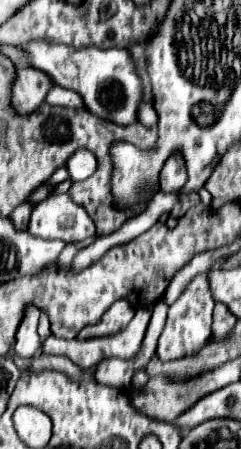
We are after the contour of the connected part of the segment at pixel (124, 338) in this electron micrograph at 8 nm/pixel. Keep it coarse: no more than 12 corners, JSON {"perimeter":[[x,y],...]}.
{"perimeter":[[136,309],[132,323],[108,337],[56,339],[42,353],[66,355],[82,369],[102,359],[134,359],[152,315]]}

